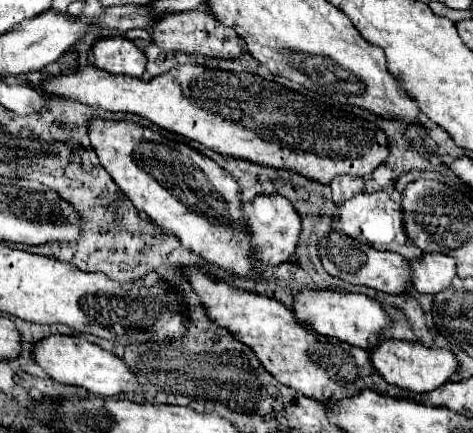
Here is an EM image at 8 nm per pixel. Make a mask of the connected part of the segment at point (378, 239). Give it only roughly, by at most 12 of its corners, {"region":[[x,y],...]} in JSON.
{"region":[[386,191],[356,193],[330,213],[336,231],[410,261],[400,205]]}

